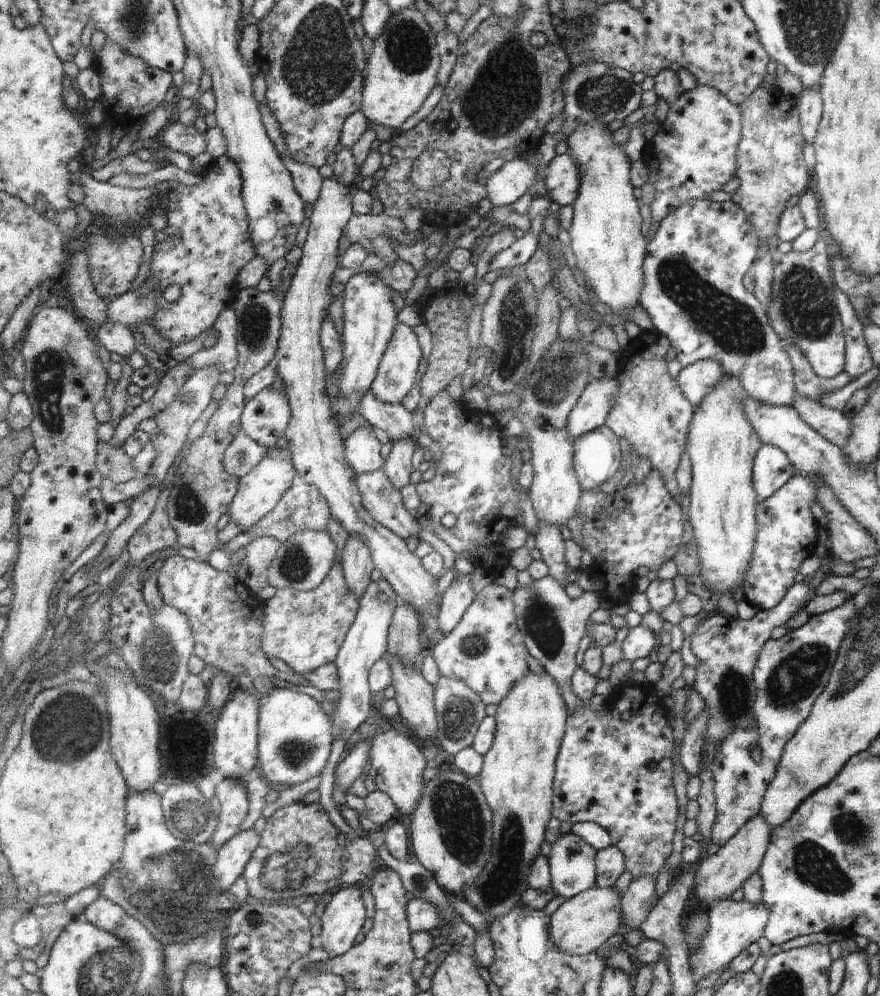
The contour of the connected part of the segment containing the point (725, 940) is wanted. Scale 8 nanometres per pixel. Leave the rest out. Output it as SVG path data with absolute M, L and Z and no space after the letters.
M731 898L713 900L707 906L708 932L694 957L694 962L691 962L696 979L702 977L706 979L712 976L714 971L719 971L722 967L730 964L731 960L744 948L762 938L765 928L769 924L770 909L763 899L755 903L746 899L740 901L734 901Z

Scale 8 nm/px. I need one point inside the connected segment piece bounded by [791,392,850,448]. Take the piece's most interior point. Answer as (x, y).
(831, 424)

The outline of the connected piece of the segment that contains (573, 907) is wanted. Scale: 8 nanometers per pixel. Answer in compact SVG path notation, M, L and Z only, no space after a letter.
M595 884L592 888L568 899L553 914L553 937L563 951L573 955L589 955L604 948L606 942L624 931L624 895L616 888Z

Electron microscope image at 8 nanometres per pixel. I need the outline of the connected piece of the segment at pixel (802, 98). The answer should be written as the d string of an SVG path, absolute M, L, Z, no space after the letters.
M802 89L796 98L801 133L806 143L812 143L823 115L823 102L818 89Z

